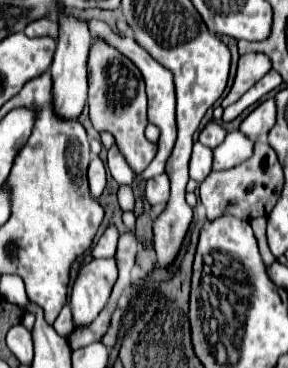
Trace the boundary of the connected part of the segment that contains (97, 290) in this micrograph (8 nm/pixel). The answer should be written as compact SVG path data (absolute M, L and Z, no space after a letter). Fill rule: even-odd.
M91 259L75 277L69 305L75 329L87 327L107 305L111 289L117 281L115 259Z

